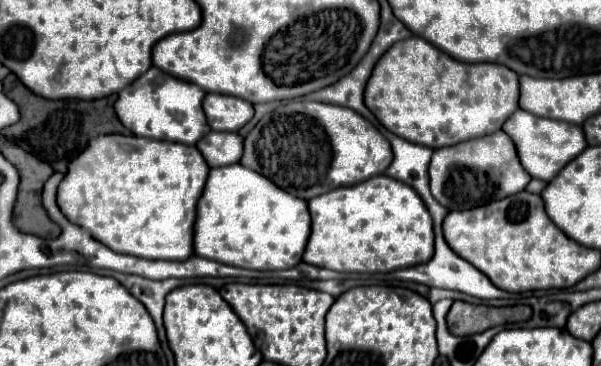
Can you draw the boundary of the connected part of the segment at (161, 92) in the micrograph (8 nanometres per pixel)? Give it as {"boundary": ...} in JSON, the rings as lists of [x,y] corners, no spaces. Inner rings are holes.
{"boundary":[[[151,66],[145,76],[139,76],[133,84],[119,92],[115,102],[115,112],[121,124],[133,132],[135,136],[181,142],[181,144],[197,144],[205,132],[211,132],[205,112],[201,108],[201,100],[205,98],[205,90],[197,88],[197,84],[189,84],[185,80],[177,80]]]}

